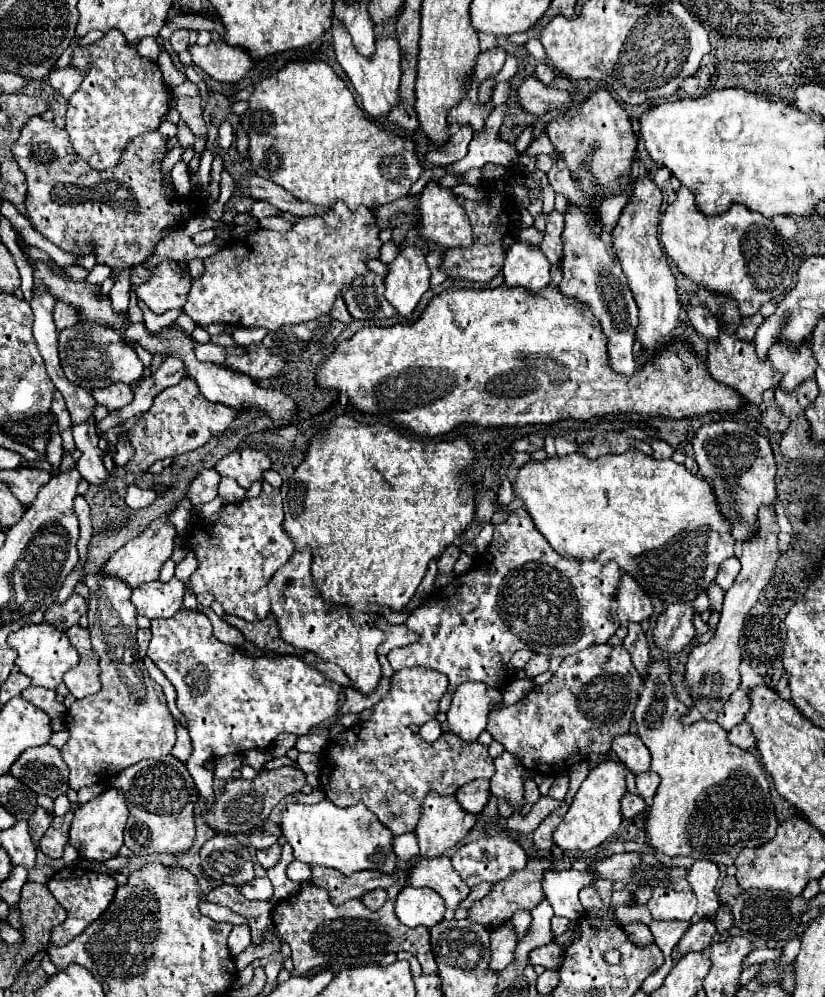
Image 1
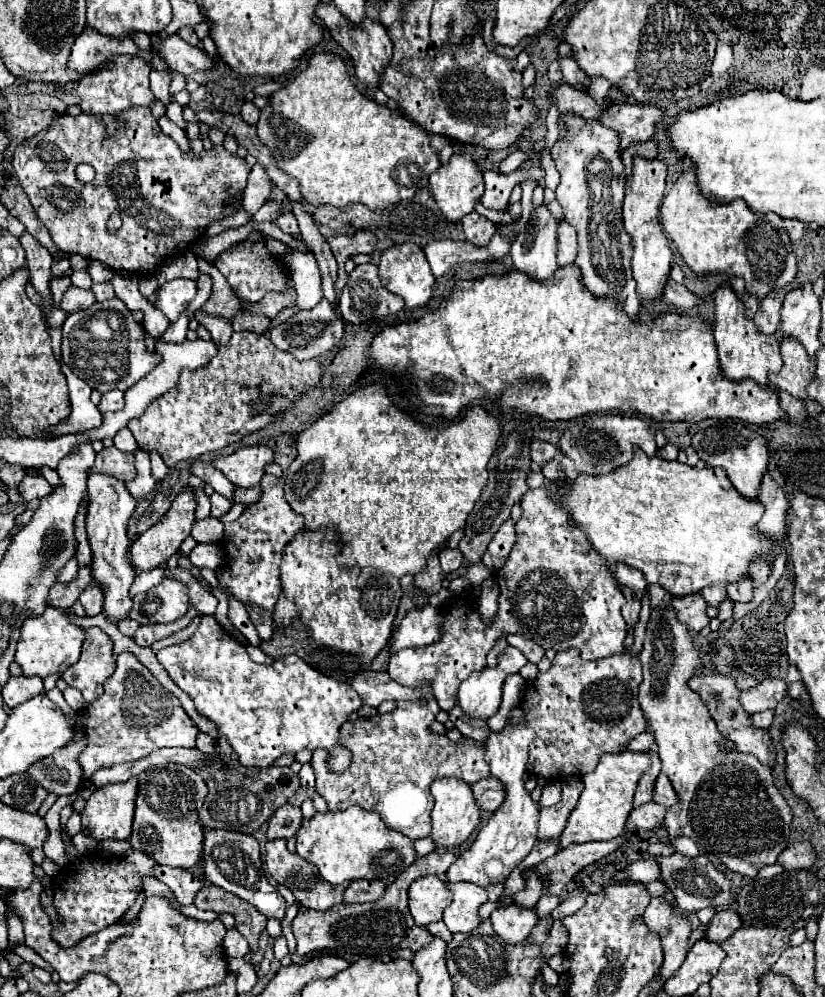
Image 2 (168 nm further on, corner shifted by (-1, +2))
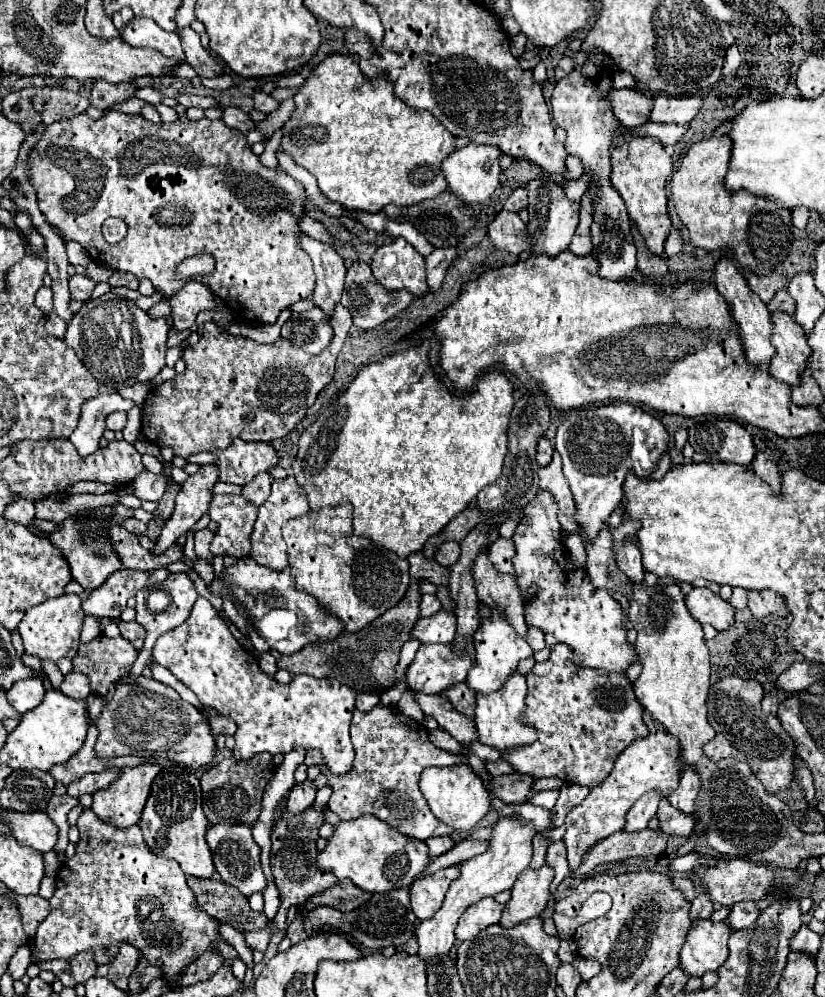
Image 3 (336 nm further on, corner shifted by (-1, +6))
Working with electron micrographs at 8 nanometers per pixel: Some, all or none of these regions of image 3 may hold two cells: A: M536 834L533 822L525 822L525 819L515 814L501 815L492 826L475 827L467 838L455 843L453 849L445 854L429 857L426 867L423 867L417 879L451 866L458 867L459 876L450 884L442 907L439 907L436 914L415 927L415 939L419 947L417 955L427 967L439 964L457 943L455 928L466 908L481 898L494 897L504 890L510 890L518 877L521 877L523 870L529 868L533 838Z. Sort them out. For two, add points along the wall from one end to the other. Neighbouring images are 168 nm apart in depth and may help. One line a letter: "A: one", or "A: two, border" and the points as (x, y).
A: two, border (491, 826), (490, 837), (485, 849), (478, 854), (466, 858), (458, 866)

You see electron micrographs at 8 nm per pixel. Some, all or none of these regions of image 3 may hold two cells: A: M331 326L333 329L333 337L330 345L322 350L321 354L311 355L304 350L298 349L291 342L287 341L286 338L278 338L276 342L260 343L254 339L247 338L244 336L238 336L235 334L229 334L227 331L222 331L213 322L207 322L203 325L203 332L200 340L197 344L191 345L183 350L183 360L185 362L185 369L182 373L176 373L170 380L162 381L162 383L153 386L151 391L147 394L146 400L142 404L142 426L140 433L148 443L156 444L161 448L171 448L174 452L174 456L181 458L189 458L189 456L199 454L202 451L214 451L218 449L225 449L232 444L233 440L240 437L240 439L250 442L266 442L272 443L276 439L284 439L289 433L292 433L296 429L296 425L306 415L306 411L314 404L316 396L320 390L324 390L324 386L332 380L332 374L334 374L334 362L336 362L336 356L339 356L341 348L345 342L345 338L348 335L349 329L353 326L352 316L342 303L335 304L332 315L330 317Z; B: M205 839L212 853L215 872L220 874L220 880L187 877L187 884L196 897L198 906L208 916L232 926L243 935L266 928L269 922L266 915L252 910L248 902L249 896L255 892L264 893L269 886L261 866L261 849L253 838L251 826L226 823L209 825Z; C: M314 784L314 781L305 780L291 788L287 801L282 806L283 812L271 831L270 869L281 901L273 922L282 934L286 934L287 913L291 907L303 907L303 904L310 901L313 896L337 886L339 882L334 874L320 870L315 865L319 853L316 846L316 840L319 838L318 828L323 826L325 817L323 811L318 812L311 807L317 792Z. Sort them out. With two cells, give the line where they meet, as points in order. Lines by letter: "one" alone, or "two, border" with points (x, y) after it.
A: one
B: two, border (219, 880), (228, 885), (233, 885), (247, 897)
C: two, border (283, 805), (289, 813), (300, 813), (308, 806), (310, 807)

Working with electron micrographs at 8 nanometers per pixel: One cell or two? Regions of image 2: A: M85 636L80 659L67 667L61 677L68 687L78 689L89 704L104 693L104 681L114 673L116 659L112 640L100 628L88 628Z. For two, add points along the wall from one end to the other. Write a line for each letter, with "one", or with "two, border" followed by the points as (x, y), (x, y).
A: one

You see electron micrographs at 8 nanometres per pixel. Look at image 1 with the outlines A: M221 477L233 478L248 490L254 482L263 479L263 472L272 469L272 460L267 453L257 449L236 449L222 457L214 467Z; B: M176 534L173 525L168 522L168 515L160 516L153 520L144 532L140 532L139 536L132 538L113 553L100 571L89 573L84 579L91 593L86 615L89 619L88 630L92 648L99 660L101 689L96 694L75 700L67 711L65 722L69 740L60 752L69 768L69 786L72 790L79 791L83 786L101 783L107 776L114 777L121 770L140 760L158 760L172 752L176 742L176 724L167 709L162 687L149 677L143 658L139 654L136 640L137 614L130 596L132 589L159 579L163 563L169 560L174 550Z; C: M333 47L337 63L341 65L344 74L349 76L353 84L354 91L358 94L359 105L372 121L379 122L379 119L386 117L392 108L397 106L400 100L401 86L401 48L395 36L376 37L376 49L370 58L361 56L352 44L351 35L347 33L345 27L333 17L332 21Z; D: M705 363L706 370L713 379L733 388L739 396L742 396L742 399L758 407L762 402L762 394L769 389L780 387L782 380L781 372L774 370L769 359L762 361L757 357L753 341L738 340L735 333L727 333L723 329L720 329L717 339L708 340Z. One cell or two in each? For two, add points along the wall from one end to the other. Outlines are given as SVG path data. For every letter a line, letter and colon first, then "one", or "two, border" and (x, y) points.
A: one
B: two, border (99, 571), (104, 575), (122, 580), (131, 589)
C: one
D: one

